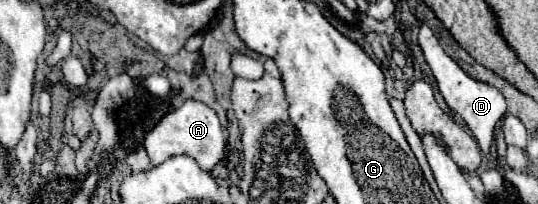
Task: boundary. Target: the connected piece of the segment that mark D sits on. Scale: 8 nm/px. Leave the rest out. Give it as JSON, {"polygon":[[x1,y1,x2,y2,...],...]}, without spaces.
{"polygon":[[421,26,421,28,419,28,419,46,421,46,423,54,425,54,427,64,431,66,431,70,433,70,433,74,435,74,435,78,437,78,439,92,441,92,441,96,445,98,447,106,463,118,463,122,467,124,467,128,471,130,471,134,477,138,479,148,481,148,481,150,485,152,485,156,491,160,491,156,489,156,489,146,491,146,491,142,493,142,495,126,497,126,497,122,503,118,505,108,507,108,503,94,501,94,495,86,471,78,453,58,449,58,449,56,445,54,445,50,441,48,439,40,435,38,435,34,431,32,429,26]]}

